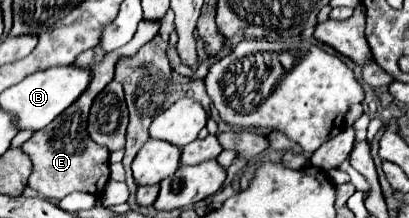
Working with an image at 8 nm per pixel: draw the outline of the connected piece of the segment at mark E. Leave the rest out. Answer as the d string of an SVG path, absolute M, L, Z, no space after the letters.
M143 20L129 44L105 54L105 58L101 62L91 64L89 66L89 72L91 72L89 88L85 88L85 92L65 112L61 112L61 116L57 116L57 120L53 120L53 124L49 124L49 128L35 132L21 146L21 150L33 162L33 172L28 179L30 188L39 192L41 196L47 196L49 200L61 200L73 190L83 190L83 192L91 192L91 194L103 192L103 186L109 180L109 150L95 144L89 138L89 134L87 134L87 114L89 114L93 98L113 80L117 62L125 56L135 56L139 52L139 48L157 34L157 30L159 30L159 22L145 22Z

